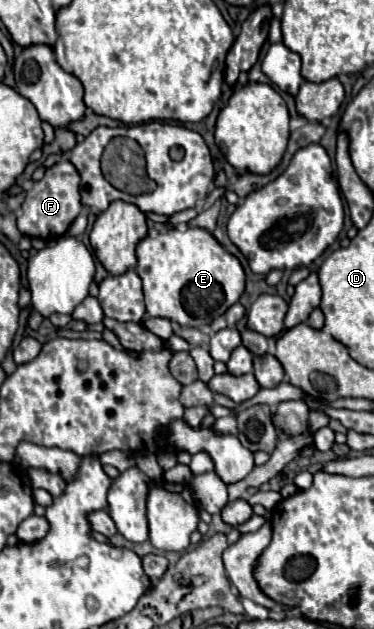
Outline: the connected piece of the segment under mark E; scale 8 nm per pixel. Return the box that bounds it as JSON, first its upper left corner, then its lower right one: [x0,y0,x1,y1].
[135,228,245,326]

